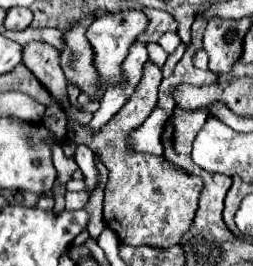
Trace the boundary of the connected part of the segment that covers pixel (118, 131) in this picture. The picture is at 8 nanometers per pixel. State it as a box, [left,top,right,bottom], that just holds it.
[68,61,202,249]

